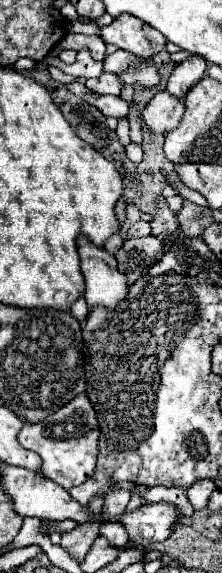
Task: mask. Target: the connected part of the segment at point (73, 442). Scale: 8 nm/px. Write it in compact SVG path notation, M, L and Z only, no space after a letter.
M79 394L77 398L73 398L61 410L51 414L49 420L41 420L37 424L25 422L25 426L17 436L23 448L33 450L35 454L41 456L41 468L39 468L41 474L61 484L65 490L77 484L83 484L89 476L93 476L97 454L99 454L97 438L99 438L99 428L97 428L95 410L85 394Z

